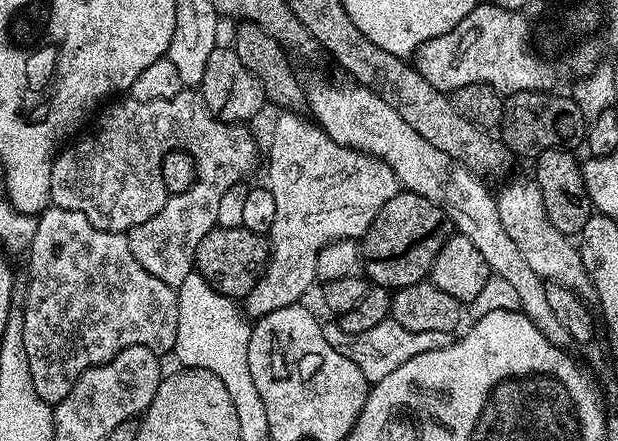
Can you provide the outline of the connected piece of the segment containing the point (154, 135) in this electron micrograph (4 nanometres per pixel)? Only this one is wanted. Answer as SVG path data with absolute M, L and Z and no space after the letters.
M194 88L181 89L174 99L138 102L131 96L124 96L111 101L97 115L98 120L92 130L85 131L72 142L72 146L67 145L52 161L51 205L84 214L98 230L105 230L107 233L130 232L158 214L168 200L170 194L165 186L165 157L171 152L184 151L188 144L185 144L181 136L192 136L192 128L212 128L208 120L214 117L213 112L206 106L204 96Z

